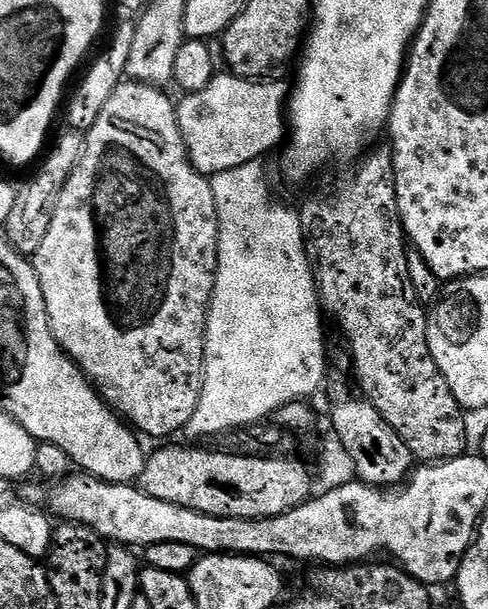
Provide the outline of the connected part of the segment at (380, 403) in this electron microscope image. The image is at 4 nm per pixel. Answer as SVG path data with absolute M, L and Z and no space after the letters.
M385 146L372 151L356 164L353 179L345 179L338 187L331 188L325 199L309 199L300 204L305 245L309 248L313 274L317 276L317 293L324 314L337 319L349 342L349 351L353 354L352 374L360 394L385 418L389 428L403 437L414 460L429 465L445 463L466 454L466 416L455 401L439 365L435 365L435 357L431 357L429 315L416 297L408 268L407 236L399 213L392 150Z

